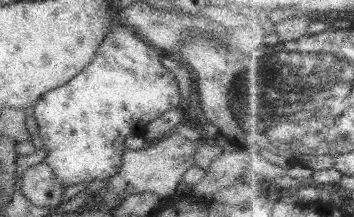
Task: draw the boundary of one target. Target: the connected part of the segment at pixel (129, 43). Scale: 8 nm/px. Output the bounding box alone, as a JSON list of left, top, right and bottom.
[29,25,183,186]

